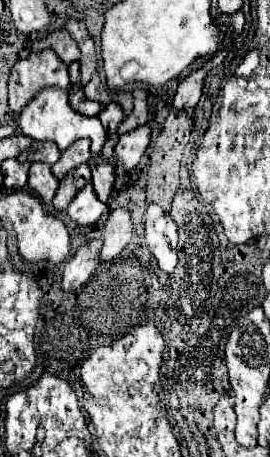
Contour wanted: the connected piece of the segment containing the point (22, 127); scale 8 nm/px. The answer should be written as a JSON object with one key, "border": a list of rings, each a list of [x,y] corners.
{"border":[[[43,89],[25,109],[23,113],[17,117],[17,129],[21,131],[21,135],[31,137],[35,141],[53,141],[57,143],[57,147],[61,151],[65,151],[73,141],[85,137],[91,139],[91,154],[100,156],[101,147],[105,143],[105,129],[101,125],[101,121],[97,117],[87,117],[77,113],[75,109],[71,109],[69,101],[67,101],[67,93],[59,91],[59,89]]]}

